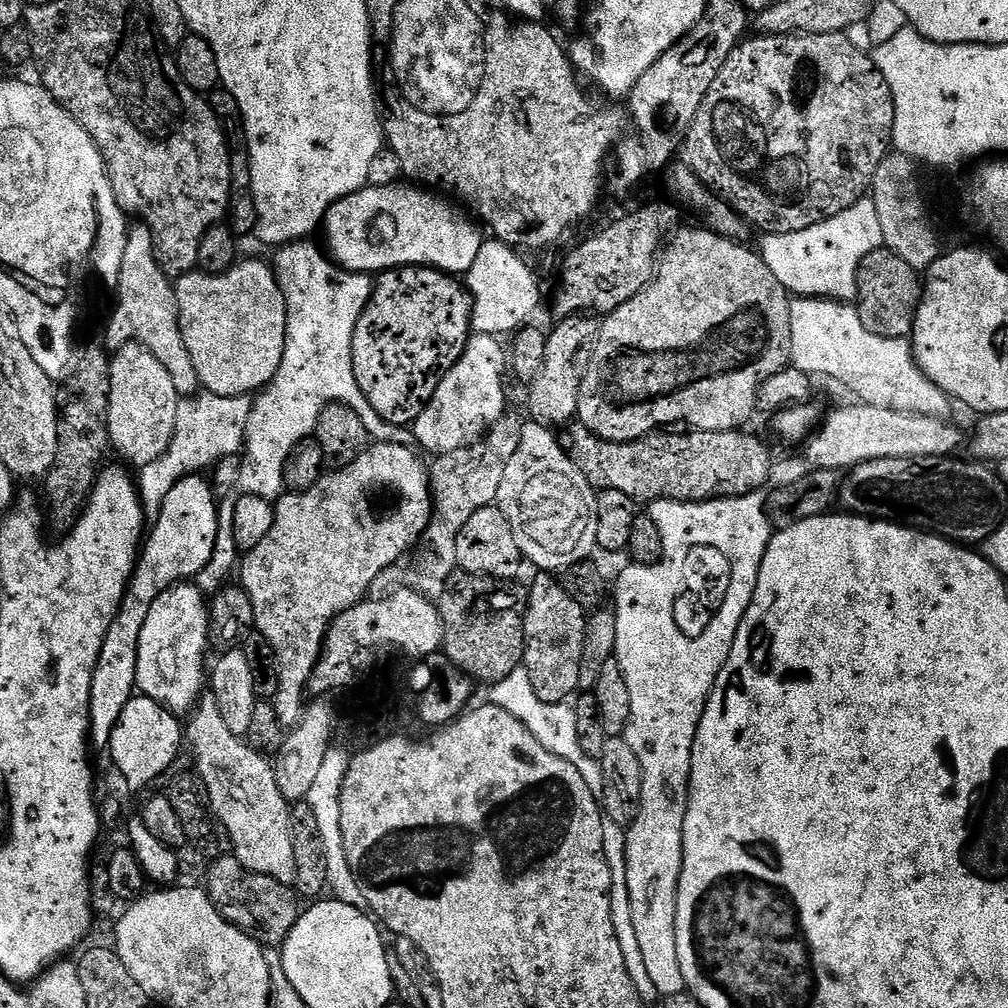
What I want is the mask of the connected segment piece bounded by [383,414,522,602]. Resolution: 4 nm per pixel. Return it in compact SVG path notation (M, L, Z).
M505 414L476 443L450 450L431 461L432 520L414 549L416 557L409 564L401 563L387 568L383 574L385 581L389 580L392 586L406 588L415 588L420 584L420 589L424 588L422 595L433 602L439 601L448 585L448 579L457 571L458 534L462 534L462 526L466 526L466 522L470 522L470 517L478 514L478 510L491 508L496 504L498 486L502 486L506 462L510 462L510 458L514 458L514 450L518 450L521 427L522 420L512 414Z

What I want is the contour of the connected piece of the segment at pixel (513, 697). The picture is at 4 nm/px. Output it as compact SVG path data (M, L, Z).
M522 666L515 668L510 674L506 674L506 678L491 685L490 692L492 692L491 703L514 714L514 718L518 718L522 722L522 726L526 726L530 730L530 734L534 734L534 738L538 738L538 742L542 742L542 746L546 746L546 750L550 750L550 754L558 754L558 758L566 758L566 762L578 766L580 773L586 777L600 777L602 766L599 760L591 760L582 750L582 746L578 746L578 730L574 730L576 709L571 703L547 704L542 702L538 698L538 694L534 694L528 672Z

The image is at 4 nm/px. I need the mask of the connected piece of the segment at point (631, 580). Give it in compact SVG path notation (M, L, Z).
M752 492L748 496L726 497L721 495L717 499L706 501L674 501L658 500L649 503L646 514L660 528L662 542L664 543L664 556L659 565L629 563L629 568L620 572L616 580L616 604L614 611L618 622L618 638L616 639L615 659L622 670L622 678L626 678L626 687L630 690L630 722L624 731L624 739L628 741L630 750L638 754L638 762L642 766L642 802L640 813L632 827L627 829L628 841L624 847L626 854L626 886L630 890L630 910L634 910L634 931L642 949L642 959L646 965L650 979L654 982L657 997L673 996L685 991L682 978L682 966L678 966L678 942L676 941L676 911L678 910L678 882L682 874L684 861L684 823L688 809L688 783L690 782L690 762L694 750L694 738L698 734L698 722L706 710L706 702L714 690L714 682L726 666L726 658L730 658L730 650L734 646L734 638L738 634L738 626L746 614L752 601L752 594L758 582L758 570L762 566L762 558L768 549L768 543L773 538L774 529L772 521L768 519L766 500L760 492Z

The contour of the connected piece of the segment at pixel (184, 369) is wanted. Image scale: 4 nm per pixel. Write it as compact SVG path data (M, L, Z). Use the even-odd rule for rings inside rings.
M133 223L128 229L128 241L125 253L122 254L122 266L116 279L120 296L116 308L107 317L113 324L113 330L107 334L106 342L115 350L127 344L141 344L174 378L174 386L181 397L193 395L200 388L200 379L190 362L190 350L182 342L182 330L178 318L178 302L173 281L158 266L152 252L152 235L145 224Z

